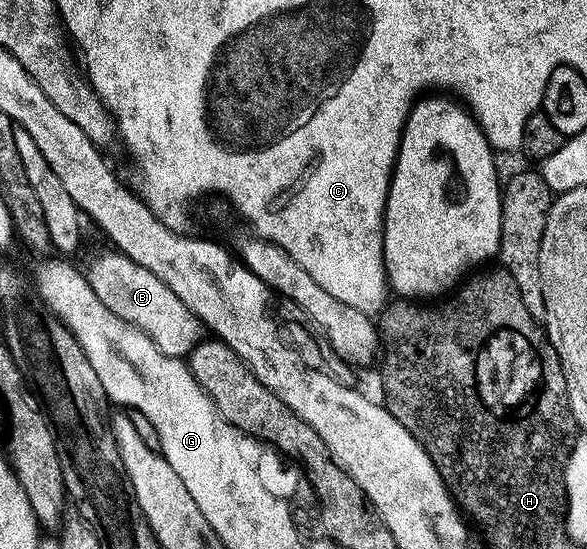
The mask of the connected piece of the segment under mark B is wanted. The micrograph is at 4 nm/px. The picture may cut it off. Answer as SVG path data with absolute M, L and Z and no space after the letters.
M108 250L105 256L98 257L86 268L86 277L100 301L126 322L142 329L155 342L158 350L162 350L162 354L187 357L205 339L204 325L184 305L182 298L178 298L178 294L174 294L174 290L170 290L170 286L162 282L158 274L150 274L146 266L138 266L138 262L134 262L123 252Z

